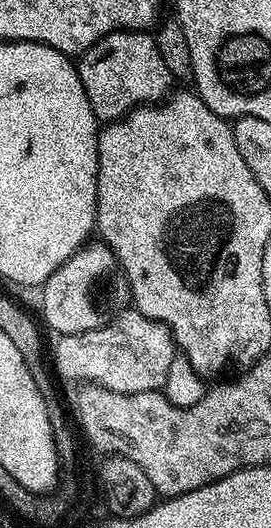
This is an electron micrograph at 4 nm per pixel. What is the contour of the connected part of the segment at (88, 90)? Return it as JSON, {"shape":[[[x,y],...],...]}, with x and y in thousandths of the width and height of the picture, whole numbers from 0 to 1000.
{"shape":[[[539,59],[399,63],[303,98],[280,125],[325,199],[339,199],[339,214],[376,237],[454,225],[506,203],[594,195],[635,172],[635,148],[590,108],[572,68]]]}

